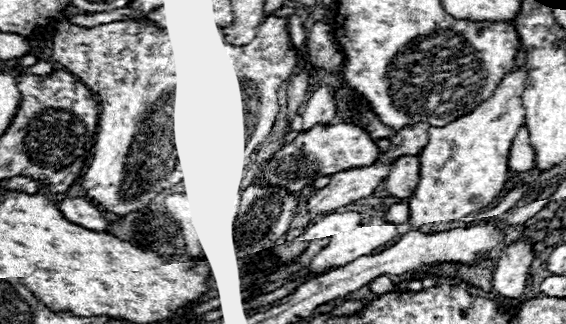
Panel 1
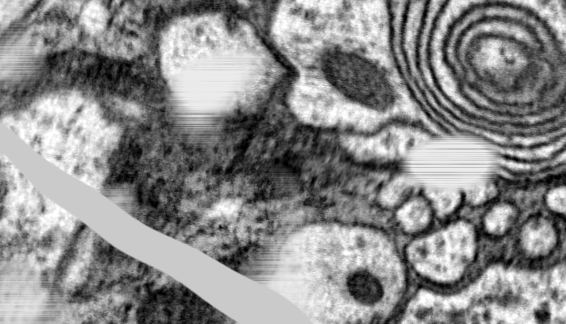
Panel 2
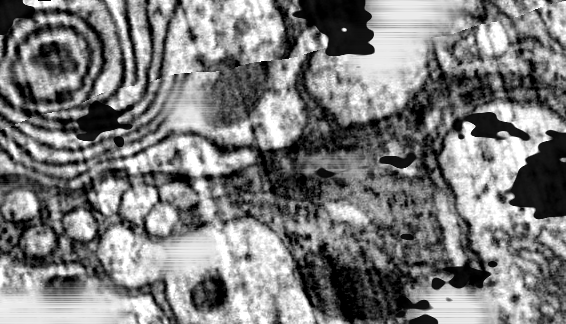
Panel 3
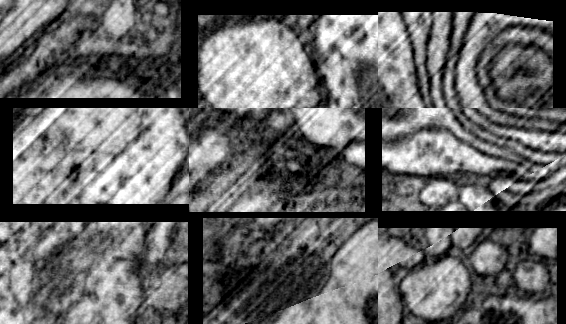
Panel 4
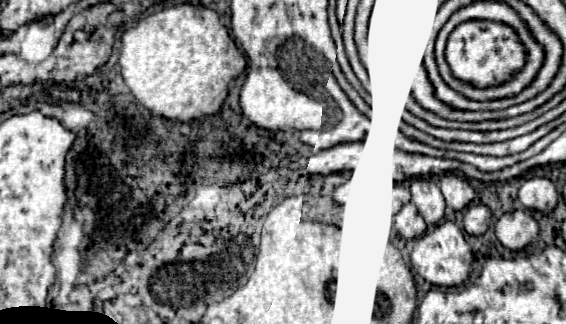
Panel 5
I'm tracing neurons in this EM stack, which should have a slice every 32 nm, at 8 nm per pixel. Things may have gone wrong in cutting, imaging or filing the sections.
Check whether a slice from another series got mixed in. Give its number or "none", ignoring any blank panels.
1

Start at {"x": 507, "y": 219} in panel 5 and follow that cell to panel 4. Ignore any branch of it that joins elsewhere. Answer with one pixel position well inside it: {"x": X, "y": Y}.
{"x": 531, "y": 276}

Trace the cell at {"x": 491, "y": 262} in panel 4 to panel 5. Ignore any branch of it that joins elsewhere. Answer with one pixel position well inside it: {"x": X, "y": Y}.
{"x": 475, "y": 219}

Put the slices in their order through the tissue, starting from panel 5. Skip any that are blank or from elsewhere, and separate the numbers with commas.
5, 2, 3, 4

